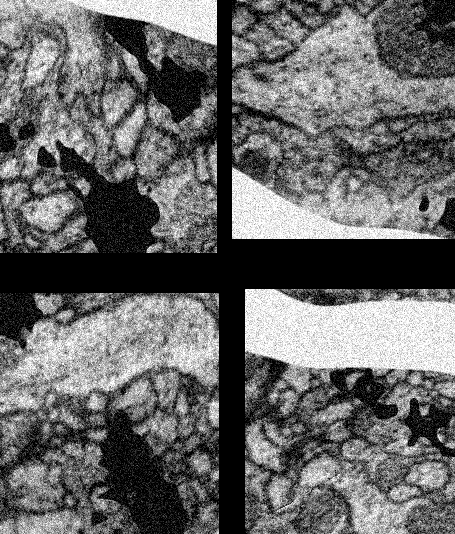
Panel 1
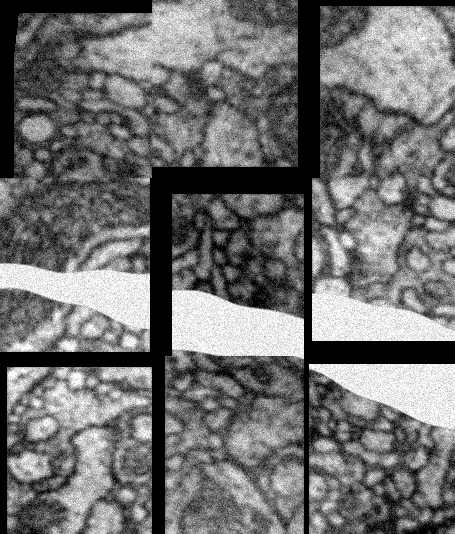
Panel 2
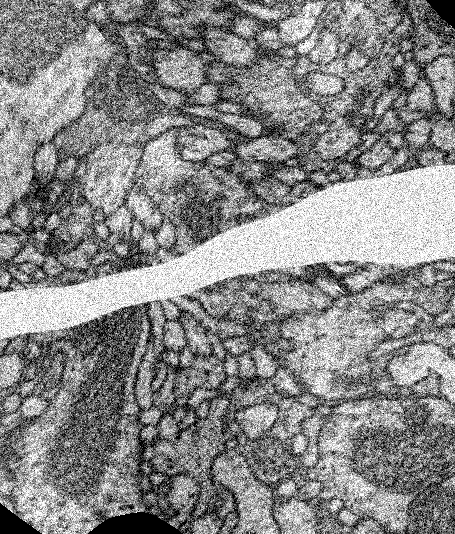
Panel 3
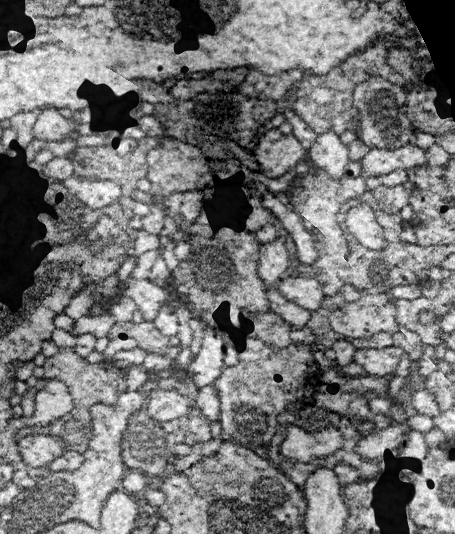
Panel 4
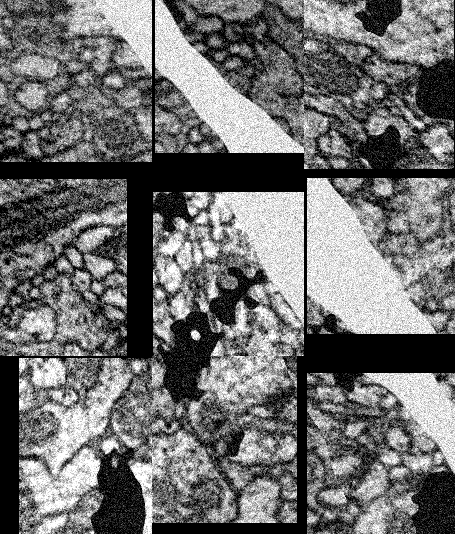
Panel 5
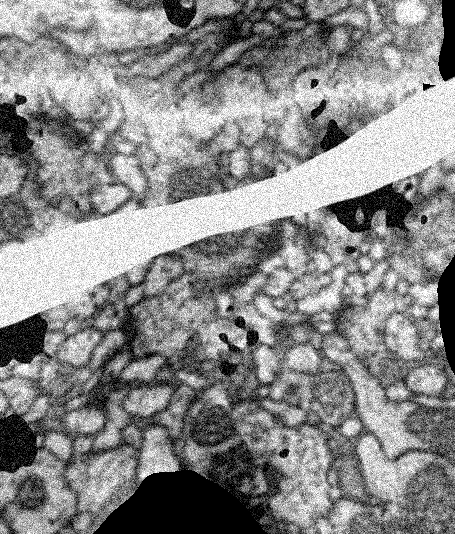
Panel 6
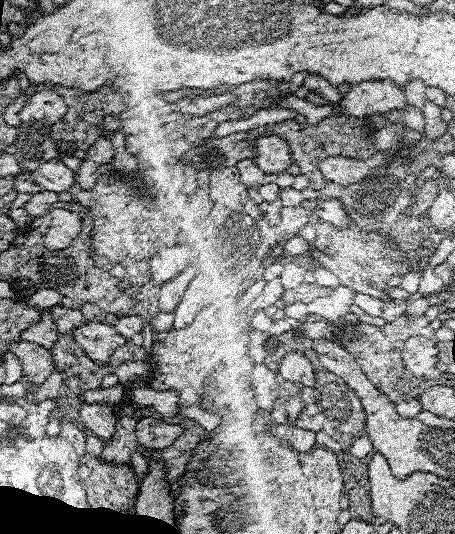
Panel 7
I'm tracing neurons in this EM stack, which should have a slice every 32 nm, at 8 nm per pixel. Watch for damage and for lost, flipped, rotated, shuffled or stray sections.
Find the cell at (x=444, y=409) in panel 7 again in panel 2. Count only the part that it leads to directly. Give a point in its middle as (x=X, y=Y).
(x=27, y=468)

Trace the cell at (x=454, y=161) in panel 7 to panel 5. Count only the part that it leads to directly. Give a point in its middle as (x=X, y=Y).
(x=63, y=102)

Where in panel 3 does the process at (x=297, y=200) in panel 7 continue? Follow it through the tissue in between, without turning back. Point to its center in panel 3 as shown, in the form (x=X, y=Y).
(x=122, y=223)

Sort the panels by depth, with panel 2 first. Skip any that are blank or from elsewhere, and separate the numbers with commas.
2, 3, 5, 4, 1, 6, 7

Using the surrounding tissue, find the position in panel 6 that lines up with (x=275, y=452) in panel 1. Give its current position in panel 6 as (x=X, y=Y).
(x=264, y=321)

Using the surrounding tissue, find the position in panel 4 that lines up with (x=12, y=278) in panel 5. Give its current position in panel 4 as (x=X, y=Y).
(x=15, y=366)

